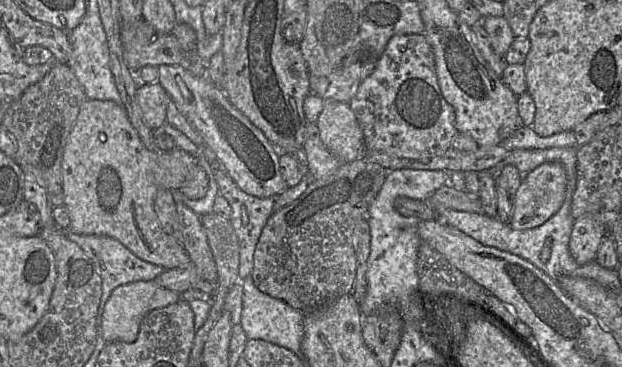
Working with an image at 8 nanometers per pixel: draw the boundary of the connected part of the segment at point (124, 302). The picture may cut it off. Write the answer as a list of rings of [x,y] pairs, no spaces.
[[[155,280],[135,281],[116,287],[110,294],[101,319],[101,329],[107,343],[125,342],[133,343],[139,334],[139,327],[150,311],[166,307],[181,299],[181,294],[160,286]]]

